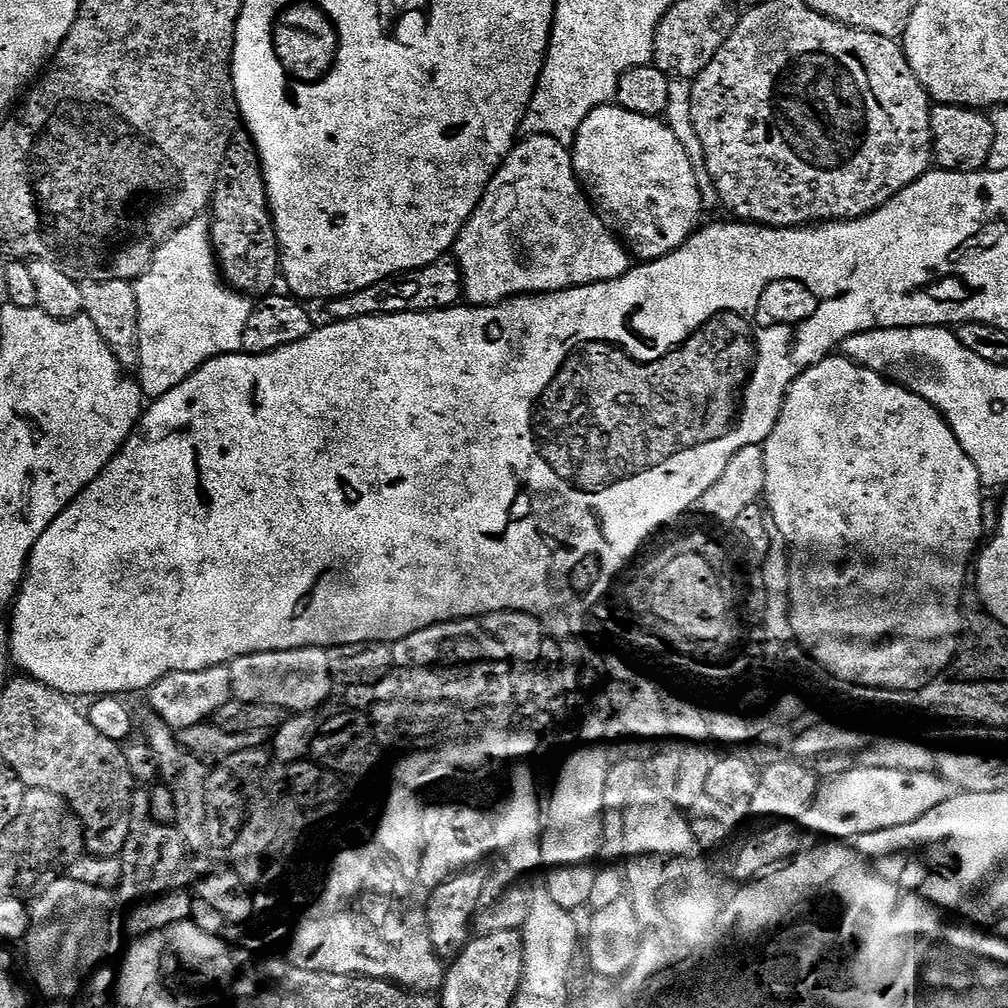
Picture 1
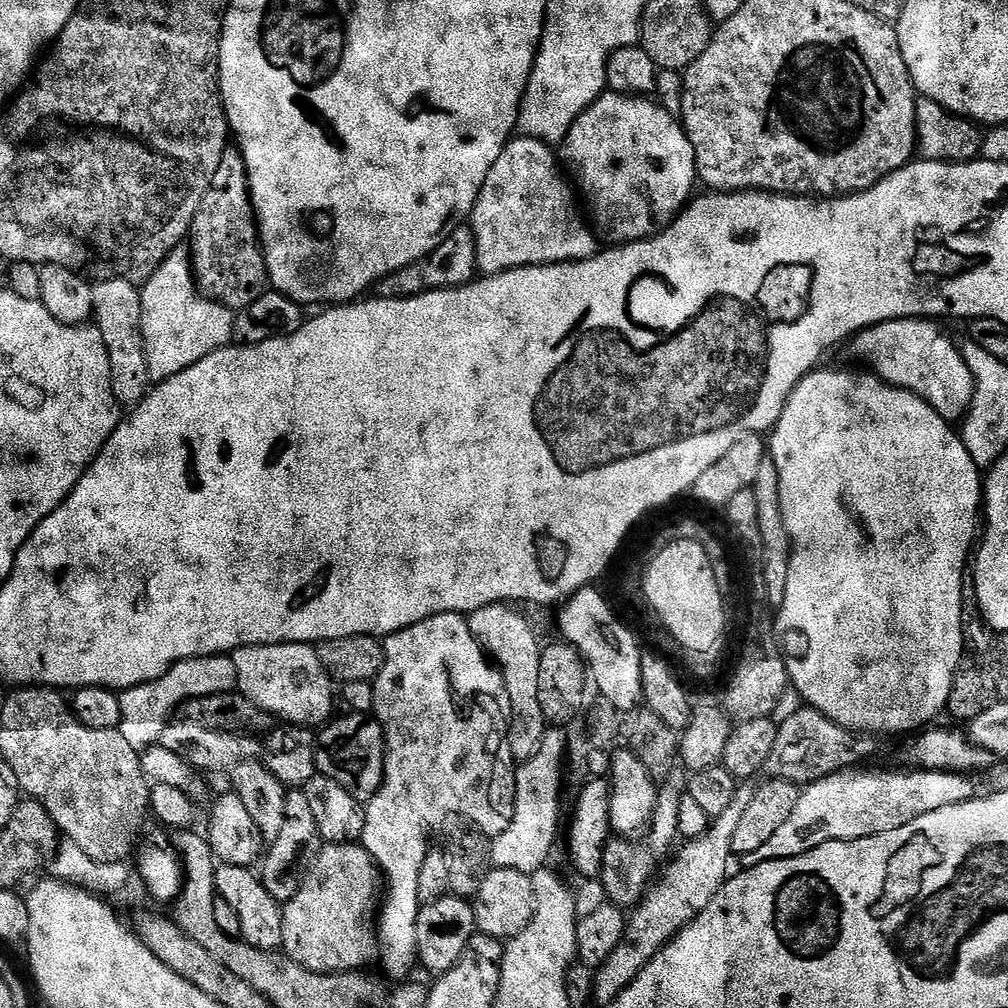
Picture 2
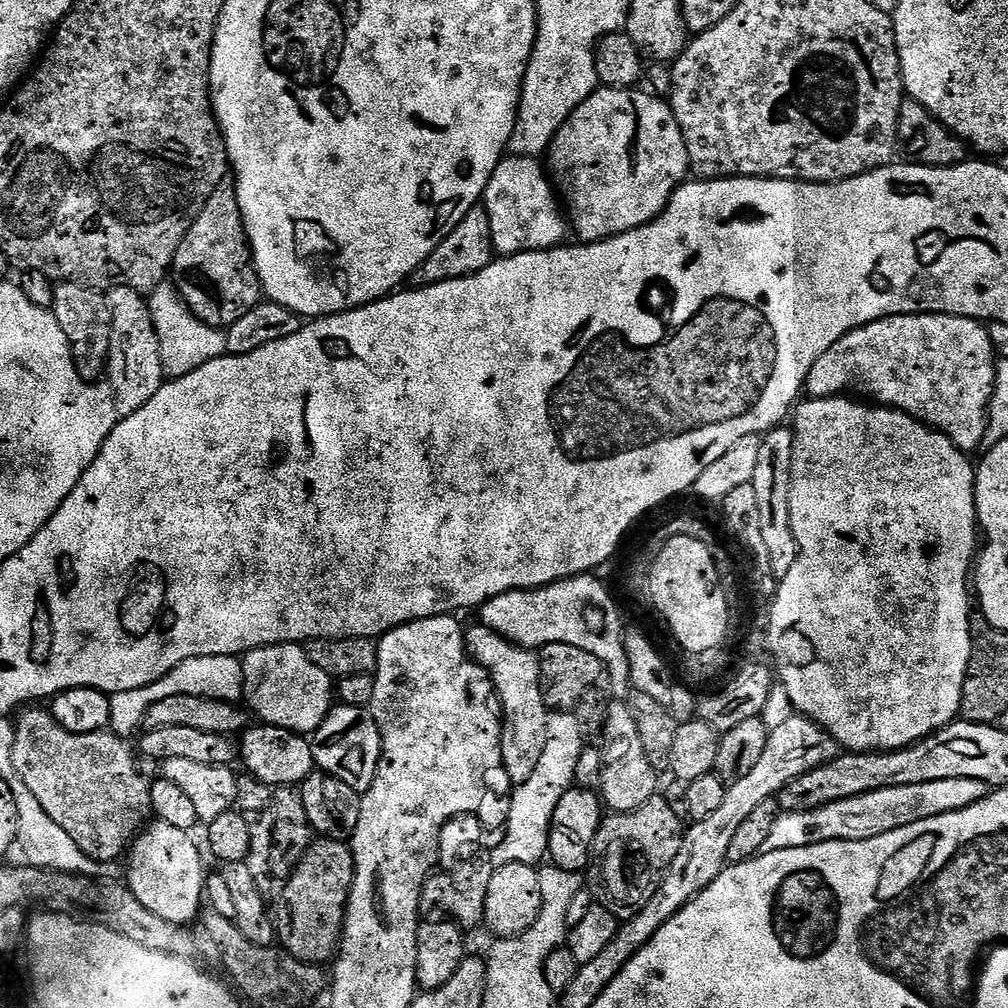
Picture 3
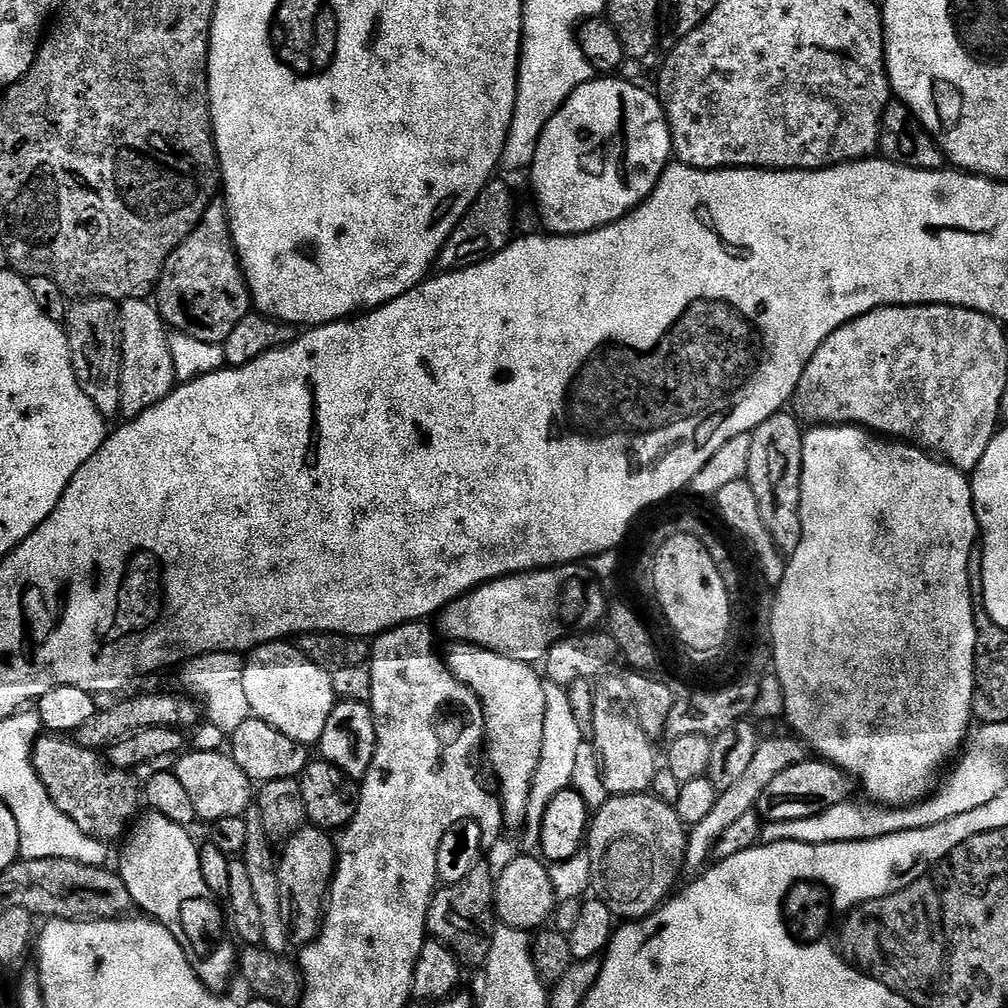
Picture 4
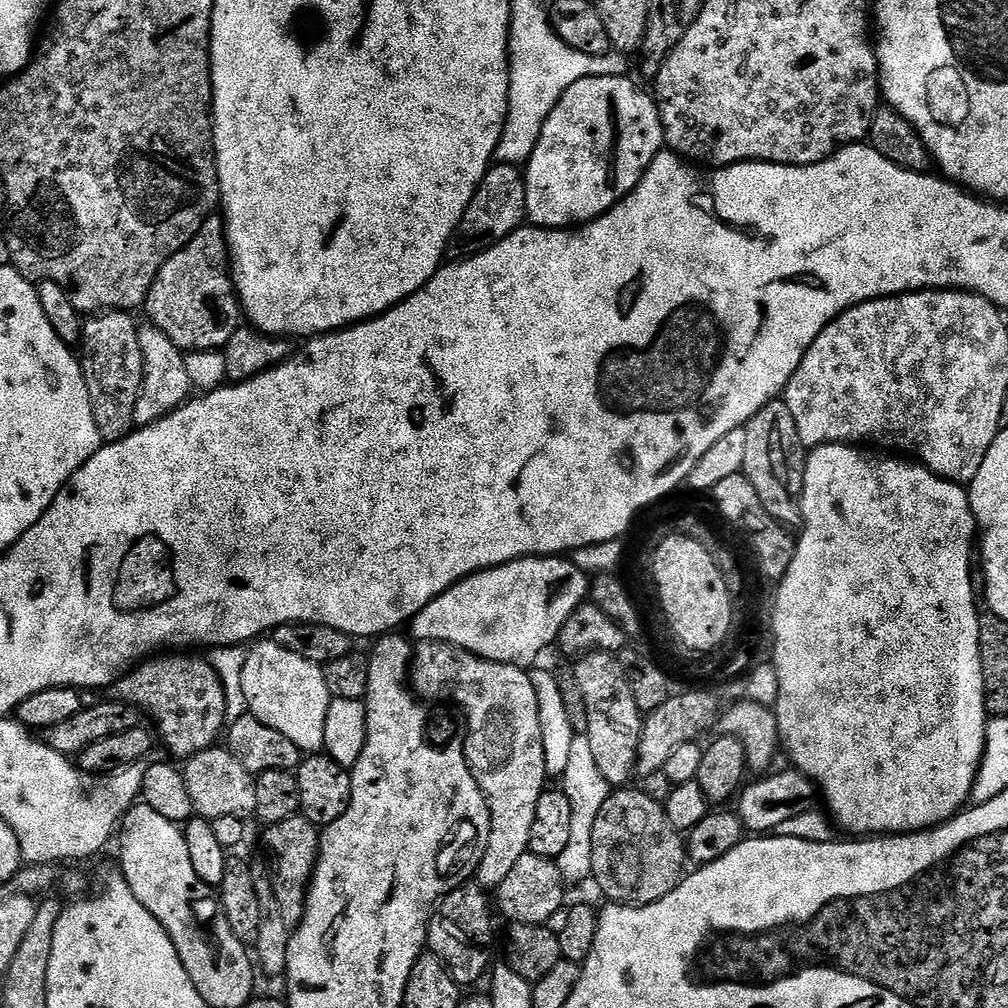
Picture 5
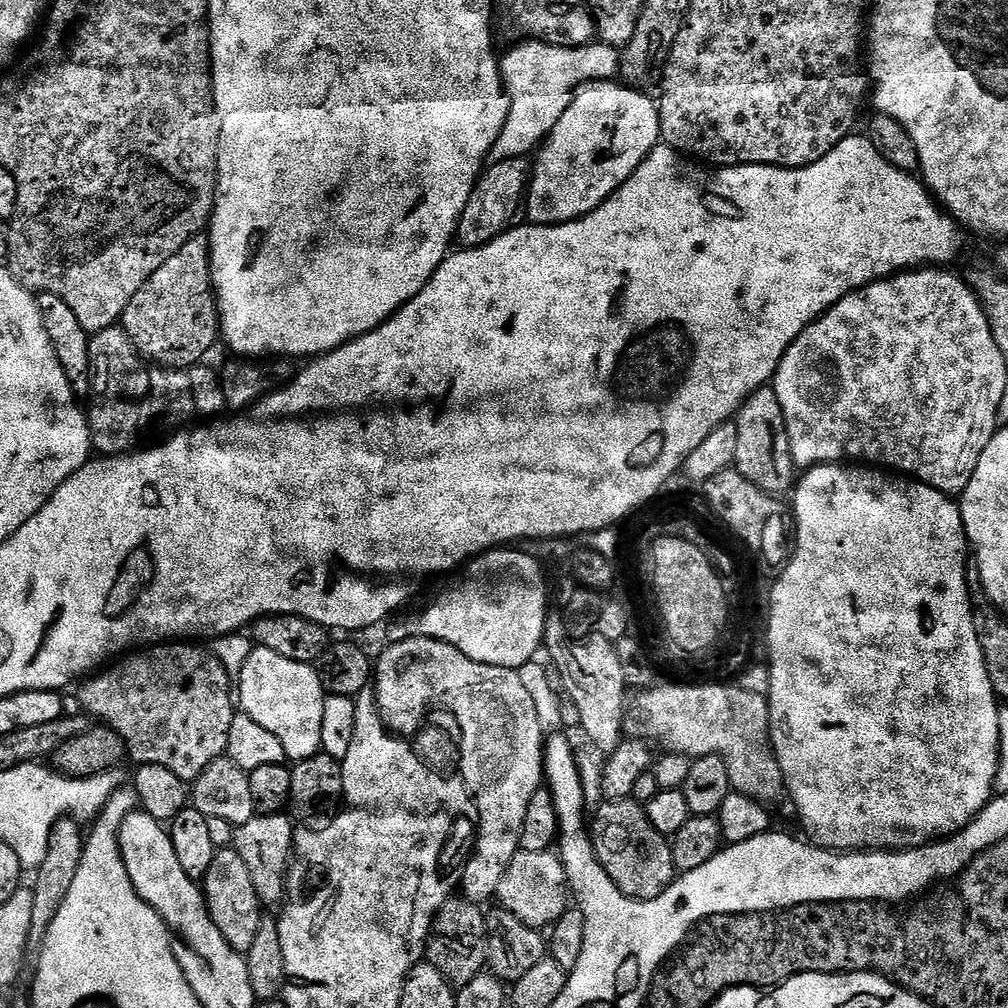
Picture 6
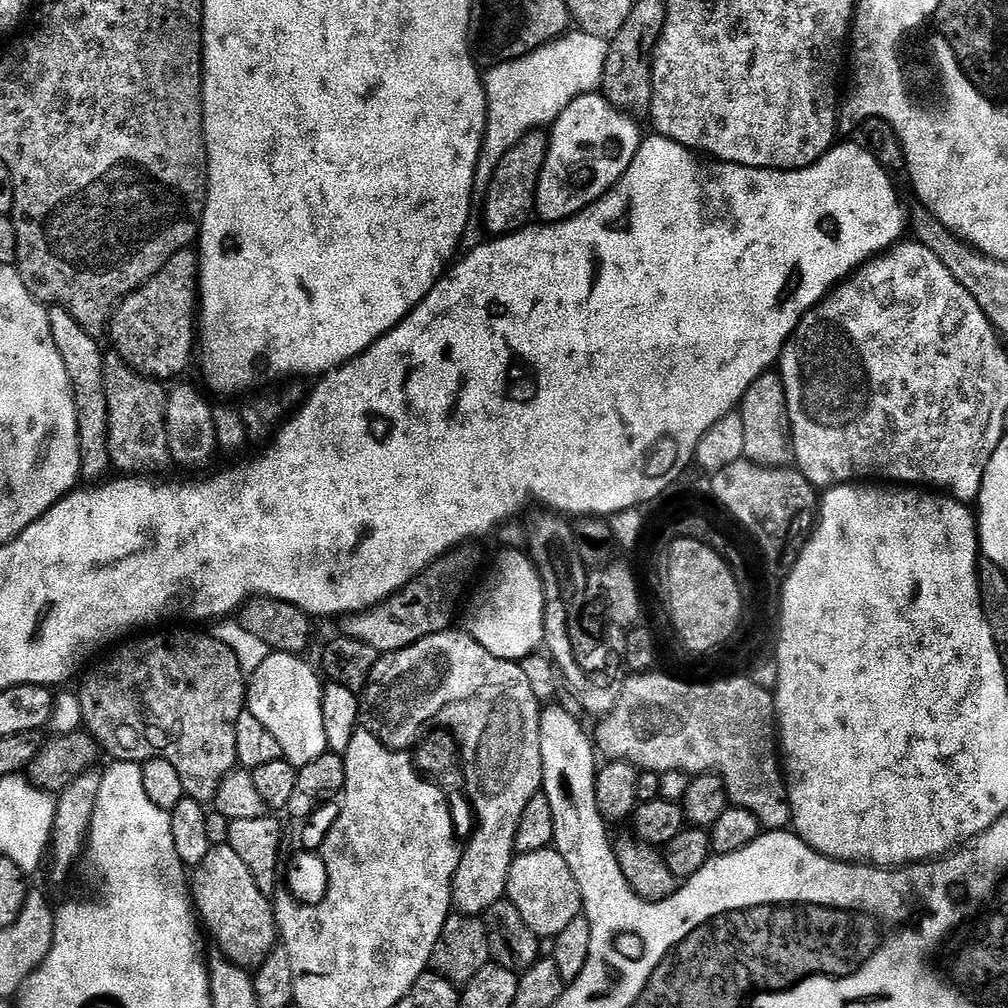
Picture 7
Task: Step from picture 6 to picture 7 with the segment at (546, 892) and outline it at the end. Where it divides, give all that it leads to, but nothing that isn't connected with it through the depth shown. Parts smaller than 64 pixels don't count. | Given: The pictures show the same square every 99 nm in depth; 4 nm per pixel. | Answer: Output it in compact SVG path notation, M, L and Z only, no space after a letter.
M555 847L519 853L513 859L508 871L508 890L506 899L522 914L522 922L530 926L530 930L539 937L557 936L581 916L584 910L582 894L578 890L578 882L574 882L574 874L570 874L570 866L566 866L566 858L558 854Z

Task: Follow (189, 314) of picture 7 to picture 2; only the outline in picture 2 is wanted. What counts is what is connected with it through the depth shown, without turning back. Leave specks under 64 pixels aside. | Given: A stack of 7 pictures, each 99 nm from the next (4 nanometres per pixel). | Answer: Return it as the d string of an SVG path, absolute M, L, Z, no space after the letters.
M229 146L222 154L222 162L218 162L214 182L210 182L210 190L206 190L206 198L202 198L202 206L198 206L198 214L194 214L190 233L191 244L192 277L196 280L196 291L207 300L213 300L224 308L239 310L250 306L250 302L258 302L258 298L262 298L262 294L269 291L268 267L264 261L256 211L252 205L246 158L241 154L239 147Z

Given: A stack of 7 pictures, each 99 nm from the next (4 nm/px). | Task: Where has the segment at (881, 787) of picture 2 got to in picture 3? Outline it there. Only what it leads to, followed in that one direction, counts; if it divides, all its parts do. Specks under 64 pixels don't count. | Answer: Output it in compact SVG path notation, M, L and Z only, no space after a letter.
M945 778L943 782L921 782L919 786L890 786L886 790L874 790L870 794L858 794L854 798L842 798L842 802L830 802L821 808L806 810L805 812L780 812L776 817L774 826L770 829L770 835L766 837L764 851L794 850L802 846L814 846L835 840L878 838L878 834L890 834L890 830L898 830L902 826L910 826L914 822L934 818L938 814L950 814L954 810L962 810L988 795L989 791L987 784L974 778Z

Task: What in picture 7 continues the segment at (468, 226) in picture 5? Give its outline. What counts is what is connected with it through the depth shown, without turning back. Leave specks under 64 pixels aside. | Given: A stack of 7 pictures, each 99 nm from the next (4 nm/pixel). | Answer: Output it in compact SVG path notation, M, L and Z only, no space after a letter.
M537 130L526 134L510 154L506 154L498 162L498 170L494 170L492 180L486 186L488 192L484 196L484 228L492 238L508 236L511 232L519 232L529 227L531 217L536 210L536 184L542 174L542 166L548 153L548 136Z

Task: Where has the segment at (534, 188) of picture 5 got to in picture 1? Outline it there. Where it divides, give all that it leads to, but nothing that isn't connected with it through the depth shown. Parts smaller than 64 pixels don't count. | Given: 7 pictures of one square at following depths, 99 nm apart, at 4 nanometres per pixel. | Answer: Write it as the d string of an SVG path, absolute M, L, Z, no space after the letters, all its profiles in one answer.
M615 102L603 104L591 112L586 122L582 122L570 145L570 151L576 177L588 193L588 199L605 217L613 216L620 223L619 231L623 239L633 249L636 247L641 252L641 257L664 256L665 253L680 248L697 231L701 223L697 165L688 157L684 145L663 119L621 108Z

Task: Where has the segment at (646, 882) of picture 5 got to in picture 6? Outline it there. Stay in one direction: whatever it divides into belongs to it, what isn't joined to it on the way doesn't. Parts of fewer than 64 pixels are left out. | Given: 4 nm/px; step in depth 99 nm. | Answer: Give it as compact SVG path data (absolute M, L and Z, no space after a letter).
M632 798L608 800L601 803L595 812L596 854L612 881L632 900L657 900L662 893L668 891L677 875L669 837L654 828L647 807Z

